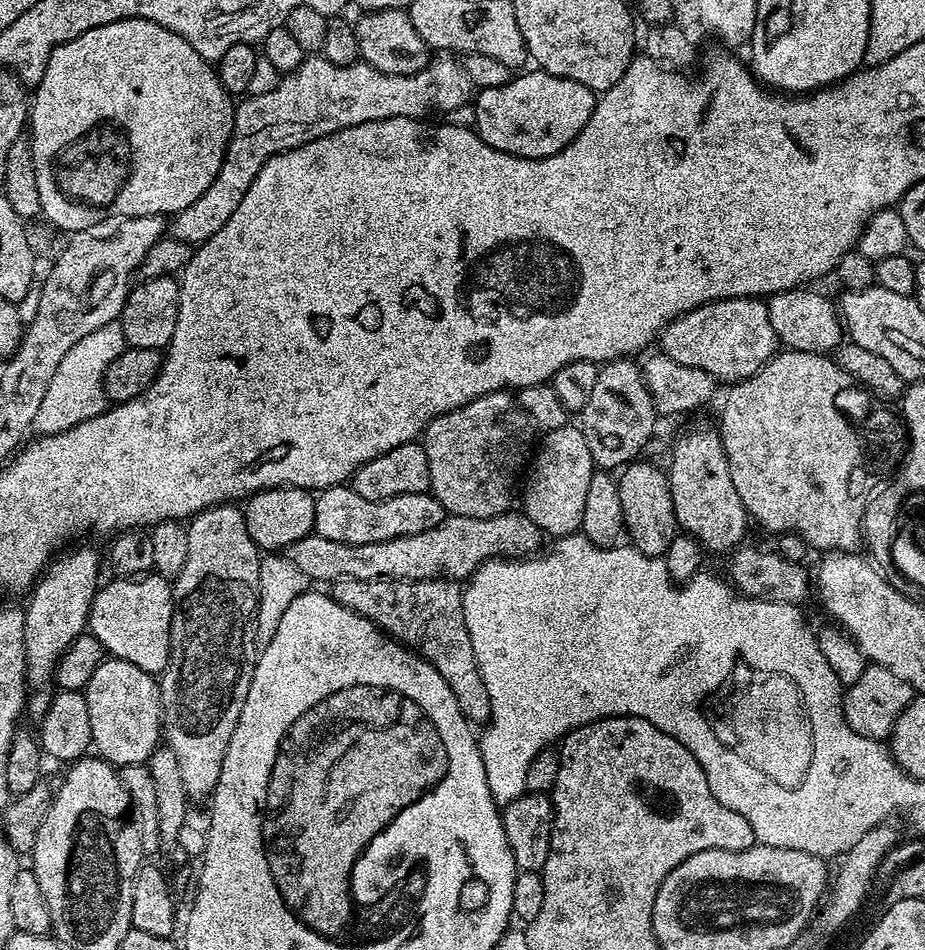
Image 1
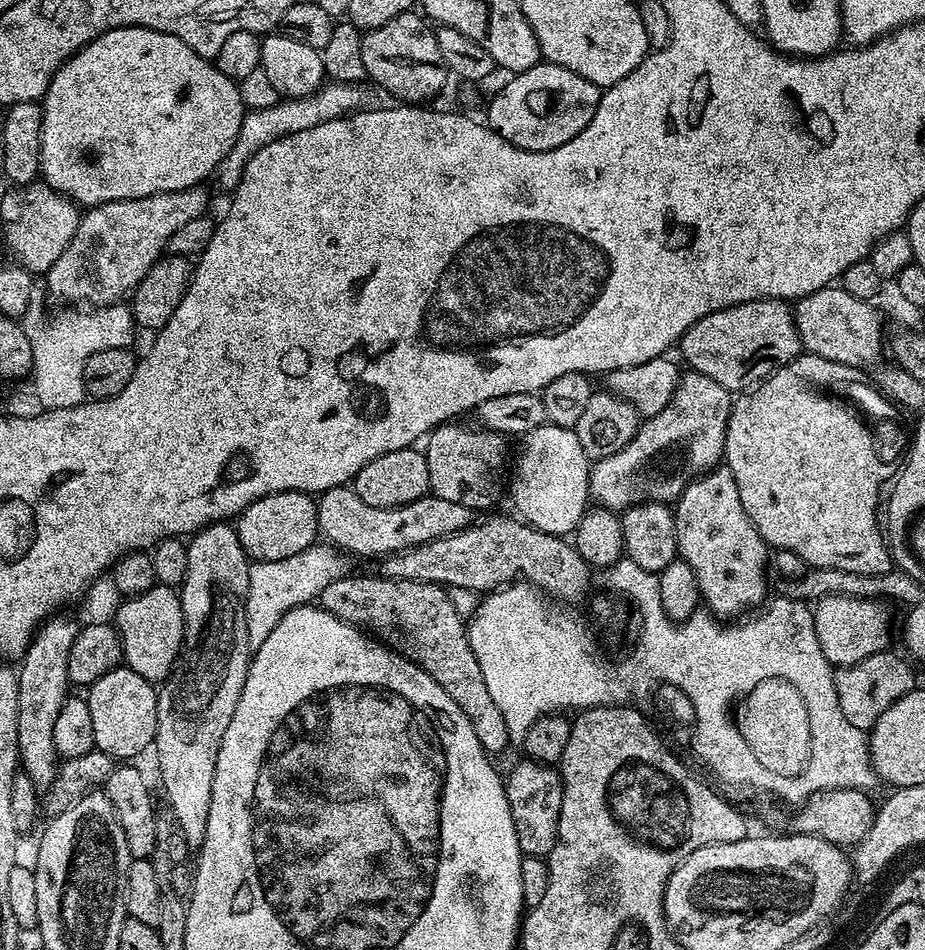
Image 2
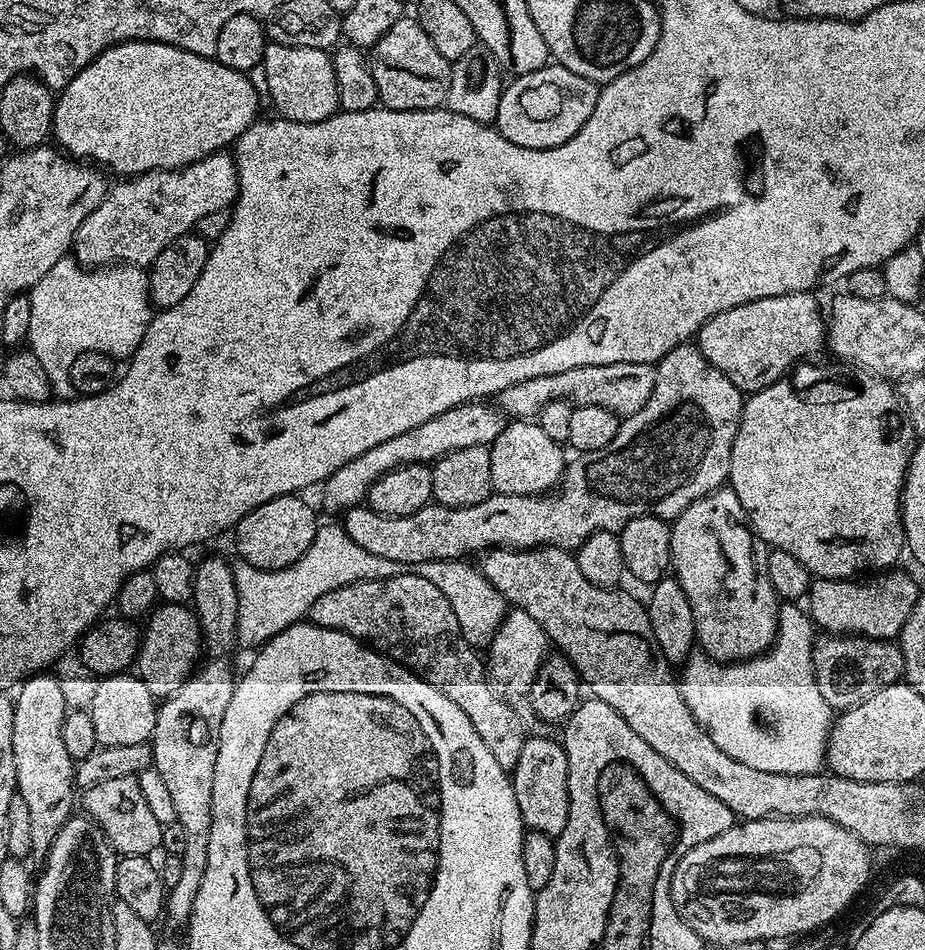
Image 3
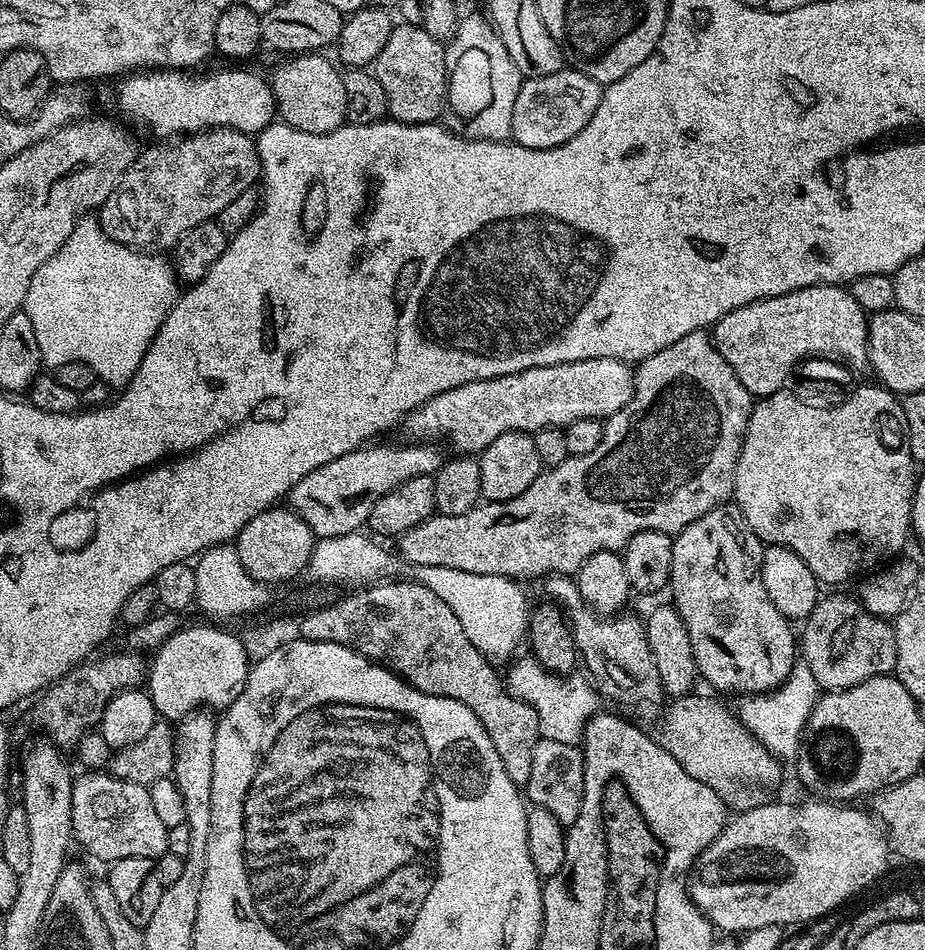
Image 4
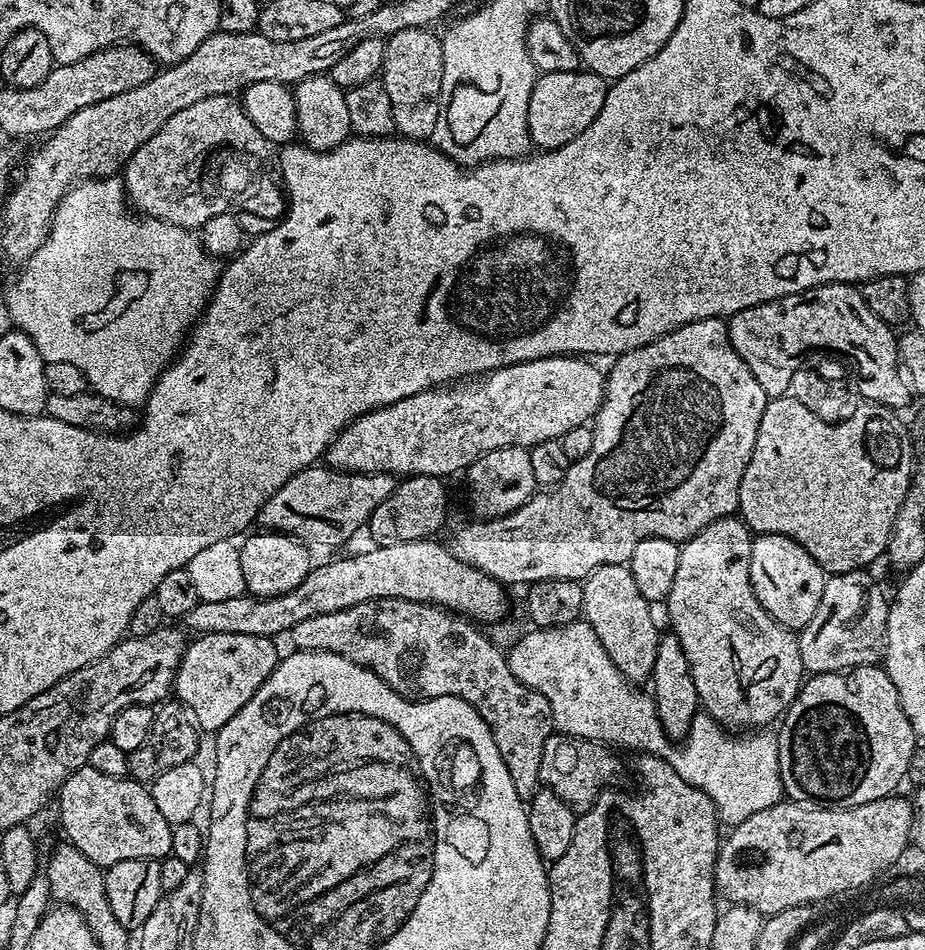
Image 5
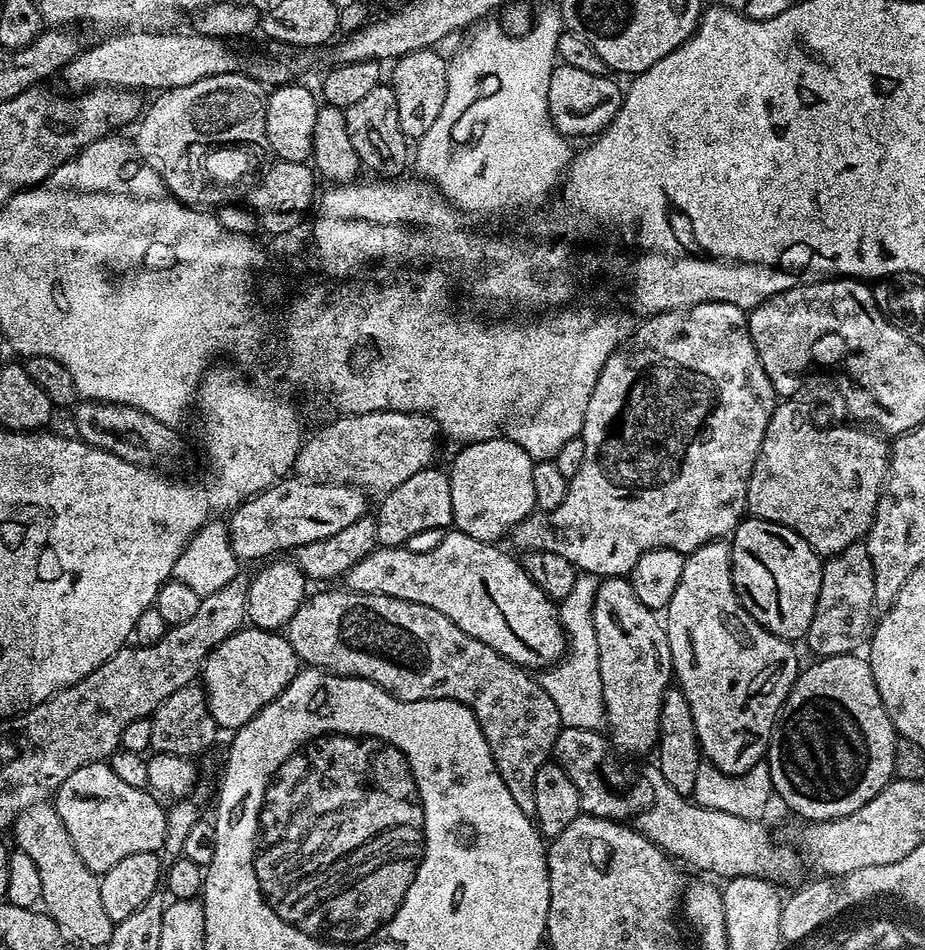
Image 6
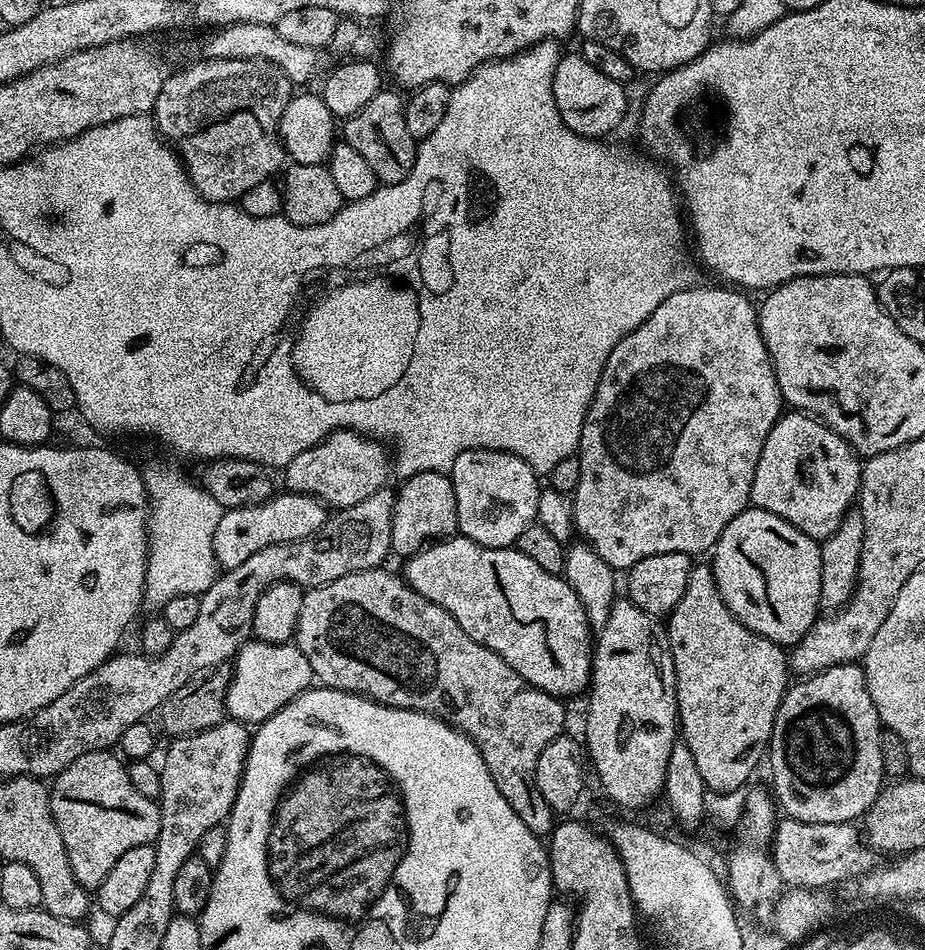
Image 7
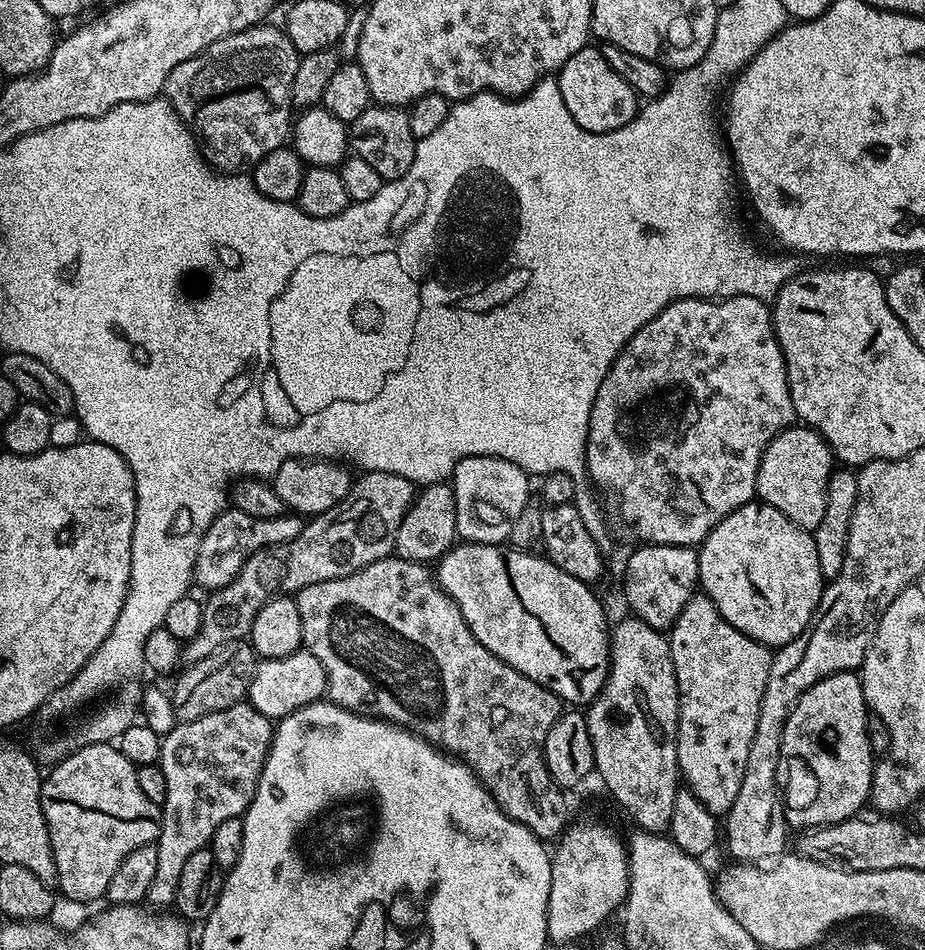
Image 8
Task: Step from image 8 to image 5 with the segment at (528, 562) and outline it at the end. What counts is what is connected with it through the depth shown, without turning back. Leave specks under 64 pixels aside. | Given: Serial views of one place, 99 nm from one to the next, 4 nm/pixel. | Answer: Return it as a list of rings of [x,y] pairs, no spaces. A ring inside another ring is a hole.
[[[429,538],[411,540],[405,544],[372,546],[369,552],[360,552],[357,556],[344,556],[329,564],[317,563],[310,574],[306,574],[306,578],[294,586],[294,590],[281,596],[261,598],[245,594],[238,598],[226,598],[226,602],[201,600],[194,610],[190,610],[190,614],[183,616],[182,624],[189,633],[201,636],[254,634],[276,638],[279,632],[291,633],[294,625],[306,622],[306,618],[334,614],[367,600],[386,599],[434,604],[481,625],[502,619],[508,612],[505,585],[474,565],[459,560],[451,547],[444,545],[443,548],[437,542],[437,539]]]

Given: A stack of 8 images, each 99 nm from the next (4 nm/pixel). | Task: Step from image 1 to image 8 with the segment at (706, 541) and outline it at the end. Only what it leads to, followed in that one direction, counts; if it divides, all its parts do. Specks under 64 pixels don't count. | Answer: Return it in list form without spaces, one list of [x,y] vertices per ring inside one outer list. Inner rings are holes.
[[[693,594],[686,602],[686,606],[682,606],[682,614],[678,614],[678,618],[671,626],[668,645],[672,651],[672,661],[680,691],[680,713],[678,714],[678,766],[680,774],[687,791],[692,792],[694,798],[698,798],[698,802],[702,802],[702,806],[706,806],[706,810],[710,810],[717,818],[720,818],[728,813],[730,806],[734,806],[734,798],[738,798],[738,789],[742,787],[742,778],[746,774],[746,758],[750,758],[750,746],[754,742],[754,734],[758,730],[758,714],[762,706],[762,696],[766,690],[766,680],[770,678],[773,653],[768,645],[759,644],[757,640],[751,640],[749,636],[742,634],[734,626],[730,626],[730,622],[726,622],[726,618],[722,618],[722,614],[718,614],[718,606],[714,606],[714,602],[709,596],[703,594]]]

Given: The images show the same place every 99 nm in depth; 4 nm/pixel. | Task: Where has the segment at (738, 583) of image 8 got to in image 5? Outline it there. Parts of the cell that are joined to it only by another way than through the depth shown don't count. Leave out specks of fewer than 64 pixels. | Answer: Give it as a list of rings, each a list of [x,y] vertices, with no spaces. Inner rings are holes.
[[[782,534],[757,535],[750,550],[748,574],[758,602],[783,628],[799,630],[814,618],[814,610],[822,602],[826,573],[798,542]]]

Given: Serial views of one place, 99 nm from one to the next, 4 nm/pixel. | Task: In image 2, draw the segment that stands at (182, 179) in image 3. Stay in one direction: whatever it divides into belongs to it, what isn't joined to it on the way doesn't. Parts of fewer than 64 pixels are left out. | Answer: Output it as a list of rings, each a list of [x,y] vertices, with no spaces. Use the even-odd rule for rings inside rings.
[[[197,186],[181,192],[160,192],[156,196],[115,200],[109,204],[89,207],[80,217],[80,225],[78,230],[74,230],[74,238],[70,238],[70,246],[62,250],[58,262],[54,262],[54,266],[50,266],[46,274],[49,290],[54,295],[69,300],[72,303],[69,305],[72,306],[103,306],[123,301],[148,273],[152,263],[165,255],[171,235],[186,222],[193,221],[209,211],[208,196],[204,190],[203,187]]]

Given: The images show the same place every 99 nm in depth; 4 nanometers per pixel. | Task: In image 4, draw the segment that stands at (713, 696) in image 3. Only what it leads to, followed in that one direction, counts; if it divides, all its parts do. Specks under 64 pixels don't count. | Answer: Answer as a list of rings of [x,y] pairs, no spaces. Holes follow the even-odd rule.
[[[803,662],[792,665],[792,673],[789,674],[779,688],[773,688],[771,692],[763,694],[748,694],[738,709],[738,717],[768,748],[769,752],[777,758],[795,757],[802,747],[802,733],[808,725],[808,719],[818,699],[818,685],[814,674]]]

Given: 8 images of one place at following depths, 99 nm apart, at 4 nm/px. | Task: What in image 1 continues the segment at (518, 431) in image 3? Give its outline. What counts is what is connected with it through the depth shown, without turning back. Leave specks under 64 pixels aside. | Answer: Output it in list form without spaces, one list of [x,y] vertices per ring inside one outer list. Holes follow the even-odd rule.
[[[578,426],[553,428],[545,436],[548,437],[541,444],[539,441],[531,465],[532,477],[524,492],[522,511],[539,526],[541,533],[549,532],[552,538],[571,536],[580,532],[582,510],[586,510],[586,489],[594,471],[590,446],[586,446],[586,438]]]

